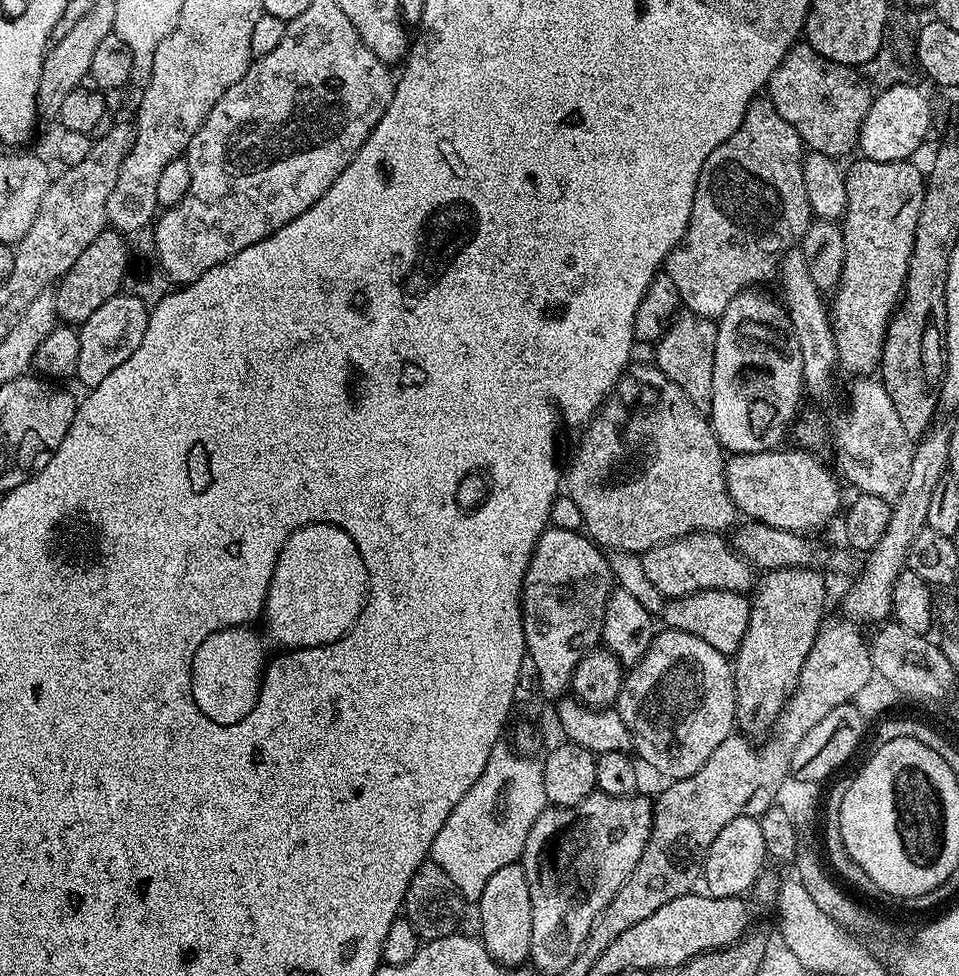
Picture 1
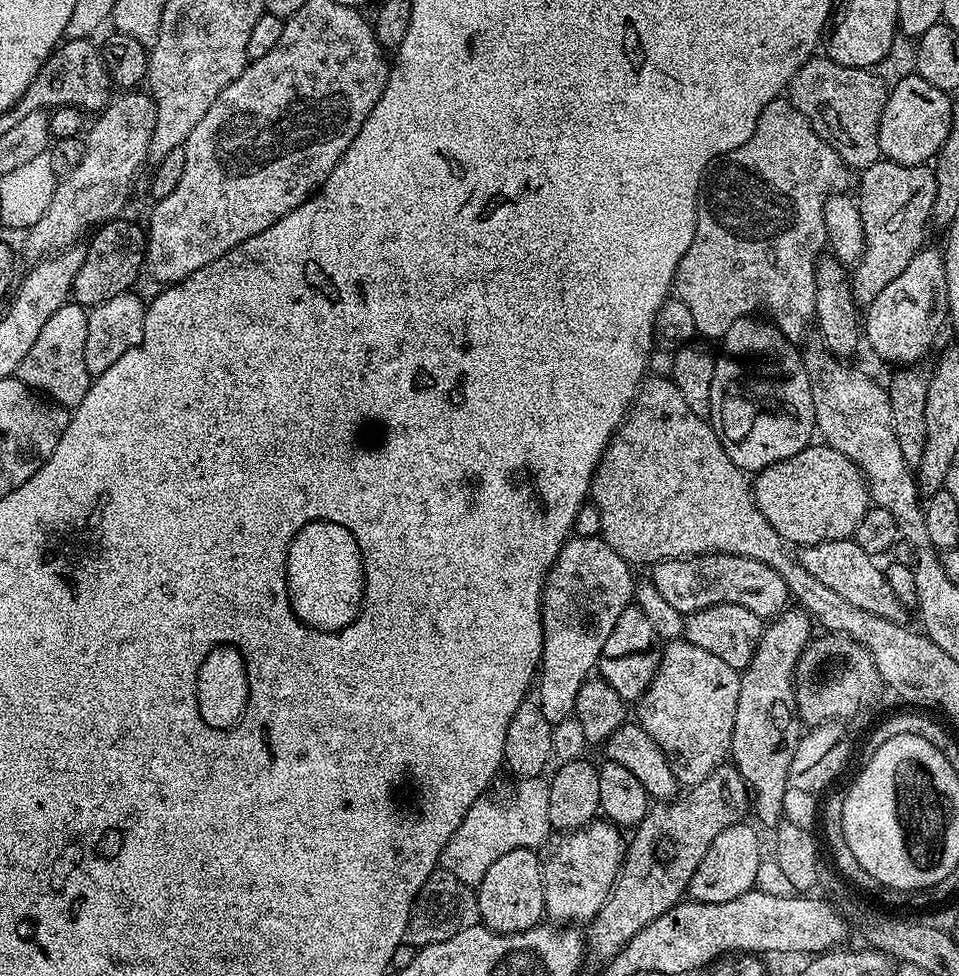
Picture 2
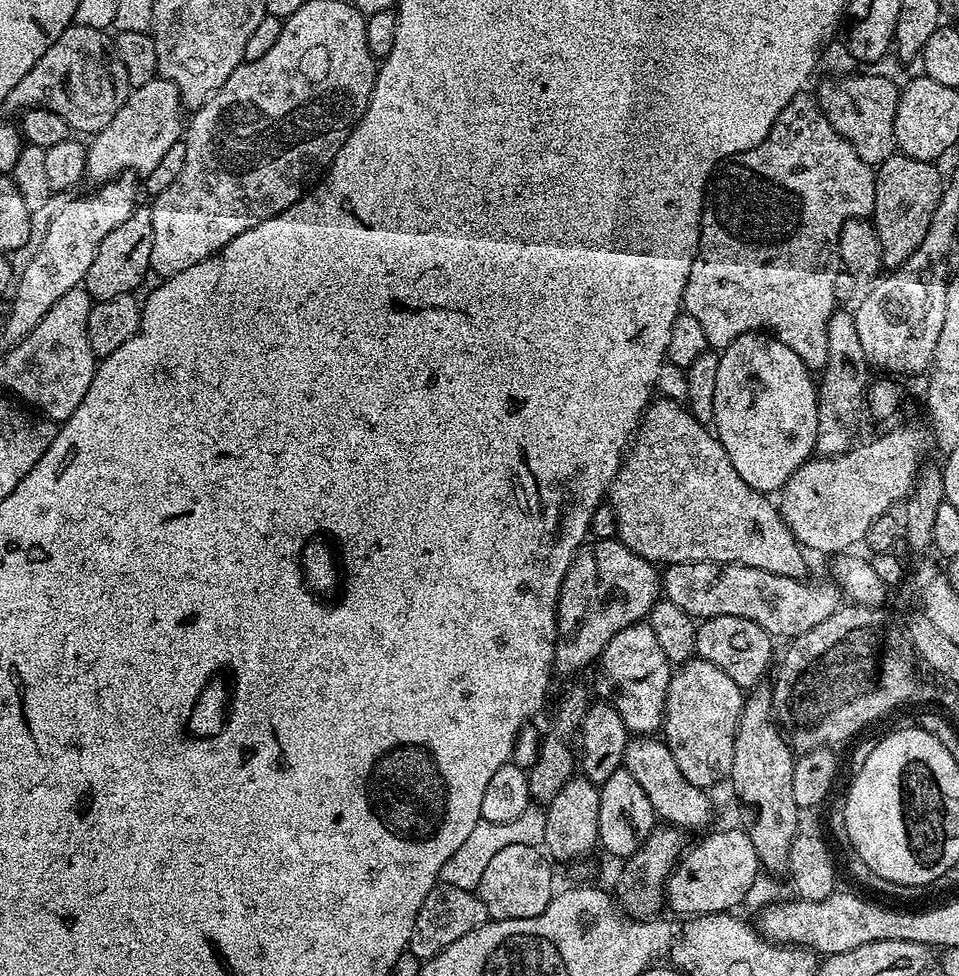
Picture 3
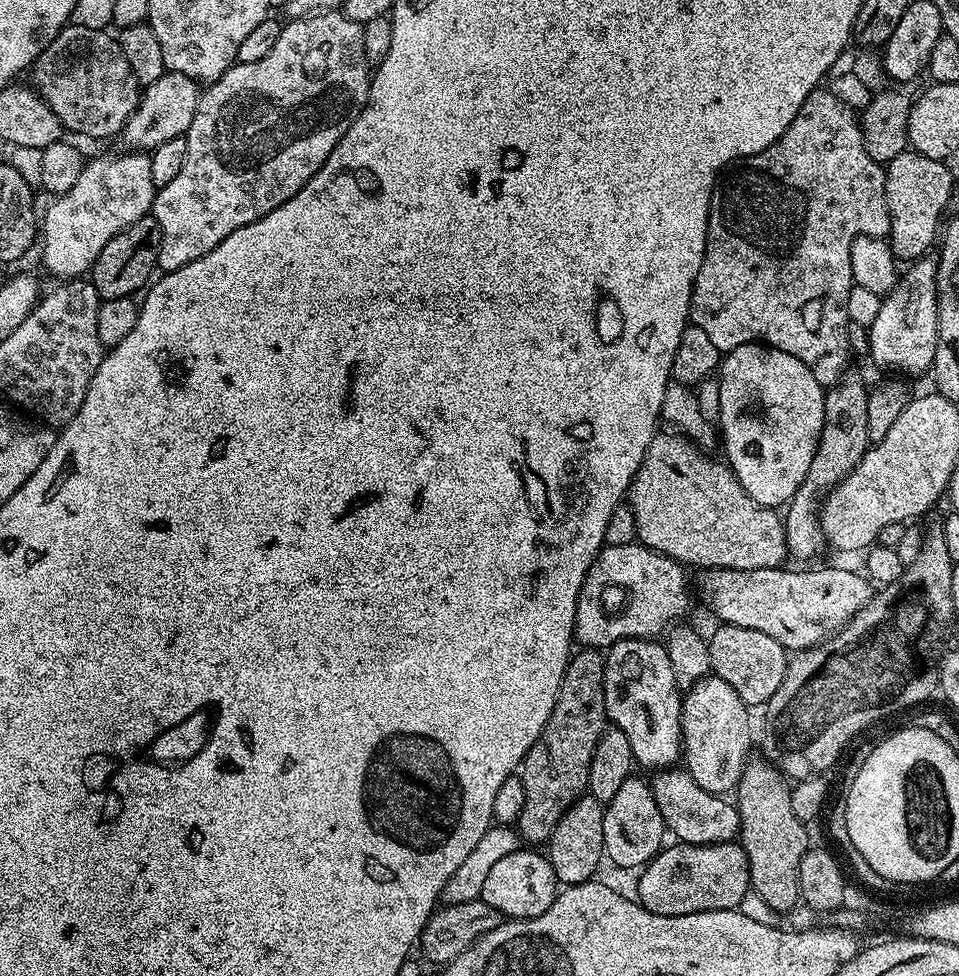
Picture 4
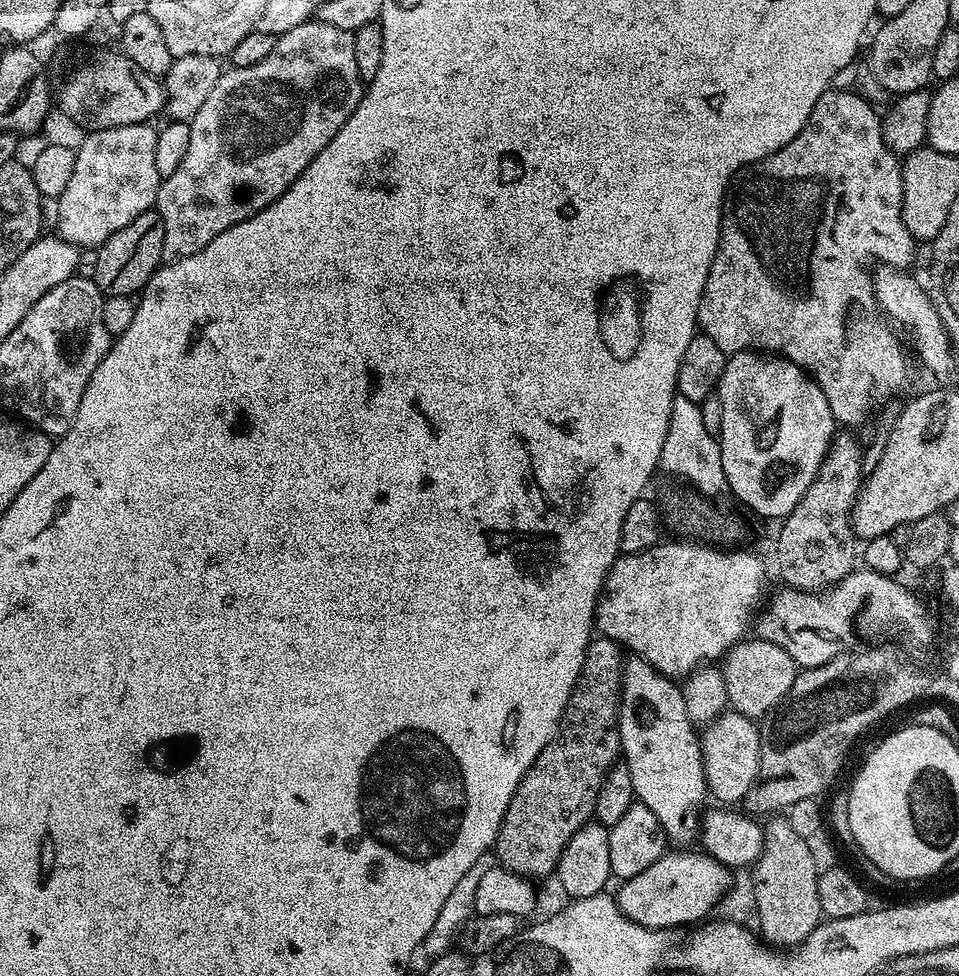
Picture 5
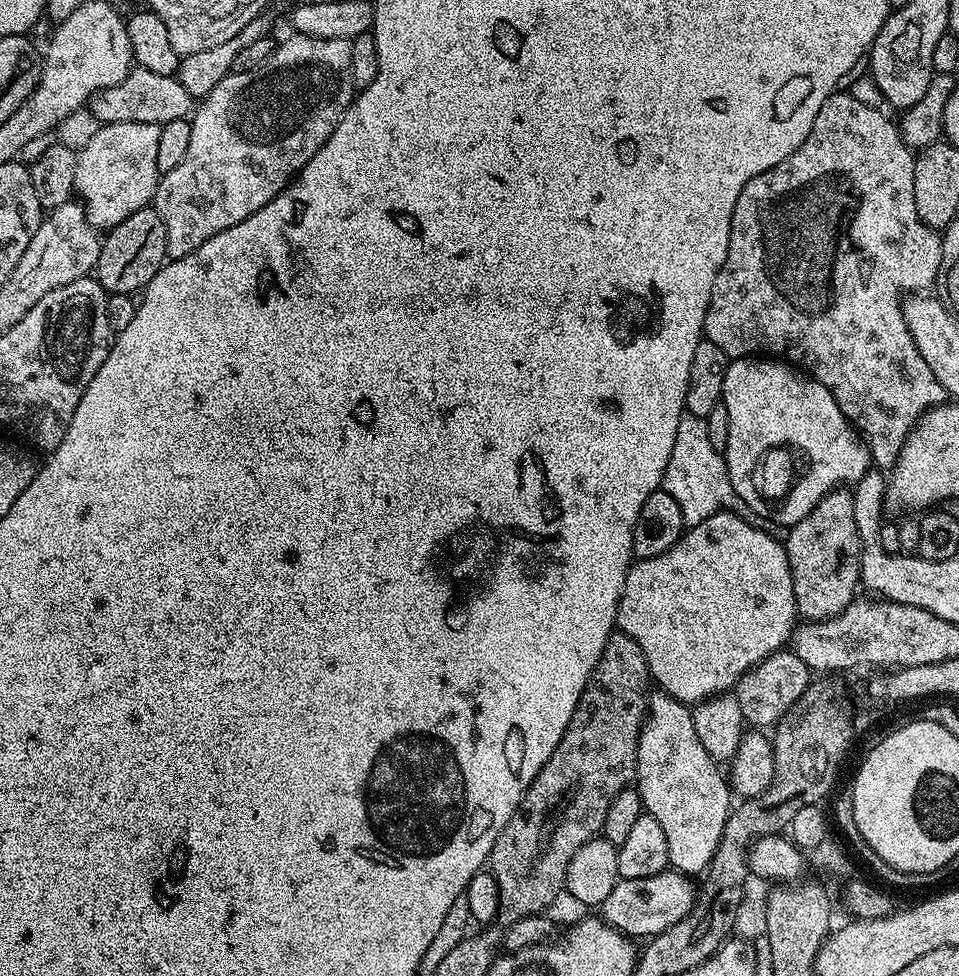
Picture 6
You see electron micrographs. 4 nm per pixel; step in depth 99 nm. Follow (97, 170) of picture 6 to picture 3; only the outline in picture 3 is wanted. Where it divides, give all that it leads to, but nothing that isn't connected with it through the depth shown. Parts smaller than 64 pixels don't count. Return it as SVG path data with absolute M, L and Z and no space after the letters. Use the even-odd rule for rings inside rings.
M121 174L114 180L101 183L93 196L68 200L53 214L40 240L40 249L29 258L24 273L21 276L19 273L15 281L12 309L4 322L4 340L8 346L15 346L25 340L30 330L42 322L46 310L50 310L50 306L62 298L62 294L83 285L90 270L90 262L94 262L94 254L98 254L98 246L102 246L102 238L106 238L114 226L122 226L122 222L126 222L126 218L136 211L138 184L128 176L131 175Z

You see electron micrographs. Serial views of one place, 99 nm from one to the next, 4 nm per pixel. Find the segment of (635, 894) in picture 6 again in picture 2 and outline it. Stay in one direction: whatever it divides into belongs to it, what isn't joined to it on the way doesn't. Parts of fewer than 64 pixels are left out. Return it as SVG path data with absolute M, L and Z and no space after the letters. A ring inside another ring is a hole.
M741 822L722 830L714 842L710 842L710 850L706 850L706 858L698 862L698 870L694 870L694 878L690 878L687 895L703 904L714 902L730 902L730 898L738 898L738 894L746 894L756 887L755 879L762 859L760 853L760 836L748 825Z

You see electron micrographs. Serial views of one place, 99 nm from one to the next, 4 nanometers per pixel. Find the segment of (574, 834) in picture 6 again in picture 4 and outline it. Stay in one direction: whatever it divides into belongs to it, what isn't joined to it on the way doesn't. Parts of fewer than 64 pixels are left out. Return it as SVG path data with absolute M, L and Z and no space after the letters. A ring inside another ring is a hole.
M581 647L569 659L554 710L542 734L524 756L519 773L524 801L520 804L518 831L521 841L528 843L529 840L532 843L529 845L540 846L550 839L562 814L566 814L578 797L587 793L590 758L594 758L598 738L602 738L609 723L604 705L604 657L603 651Z

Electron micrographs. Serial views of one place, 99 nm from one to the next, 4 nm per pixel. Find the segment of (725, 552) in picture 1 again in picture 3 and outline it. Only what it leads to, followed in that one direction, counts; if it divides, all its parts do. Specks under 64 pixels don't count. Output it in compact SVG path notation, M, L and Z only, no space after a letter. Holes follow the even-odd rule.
M693 560L690 564L669 564L662 572L662 592L674 606L682 606L686 614L690 614L697 621L718 618L719 616L733 616L746 618L750 622L758 622L774 638L788 636L795 638L806 634L818 622L826 622L830 614L834 614L842 604L842 593L835 583L808 585L807 579L795 580L786 578L782 574L770 574L770 570L758 570L754 566L745 564L711 564L709 560Z

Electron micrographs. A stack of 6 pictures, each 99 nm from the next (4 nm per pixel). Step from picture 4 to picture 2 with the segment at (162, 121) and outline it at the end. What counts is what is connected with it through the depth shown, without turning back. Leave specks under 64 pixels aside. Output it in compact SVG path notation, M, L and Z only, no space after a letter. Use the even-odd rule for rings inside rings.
M124 90L119 93L115 98L108 101L106 107L95 117L96 120L86 132L86 139L84 140L84 153L82 154L82 162L78 162L78 166L74 166L74 170L72 172L67 173L57 183L56 189L54 190L54 198L50 198L50 206L46 206L46 214L42 214L42 218L38 218L38 222L34 222L34 226L30 229L27 229L26 236L28 236L28 241L25 242L24 248L28 251L29 261L35 262L45 256L51 256L63 249L73 247L77 243L76 240L79 236L87 237L89 233L93 230L100 227L101 224L107 224L109 220L117 219L121 215L120 212L124 208L124 203L128 200L128 194L130 192L130 188L132 186L132 179L135 178L136 175L140 172L140 167L143 166L144 160L147 161L149 159L148 147L150 146L150 142L152 141L152 135L154 134L154 118L156 117L156 104L153 102L151 95L147 91L140 92L144 90Z

